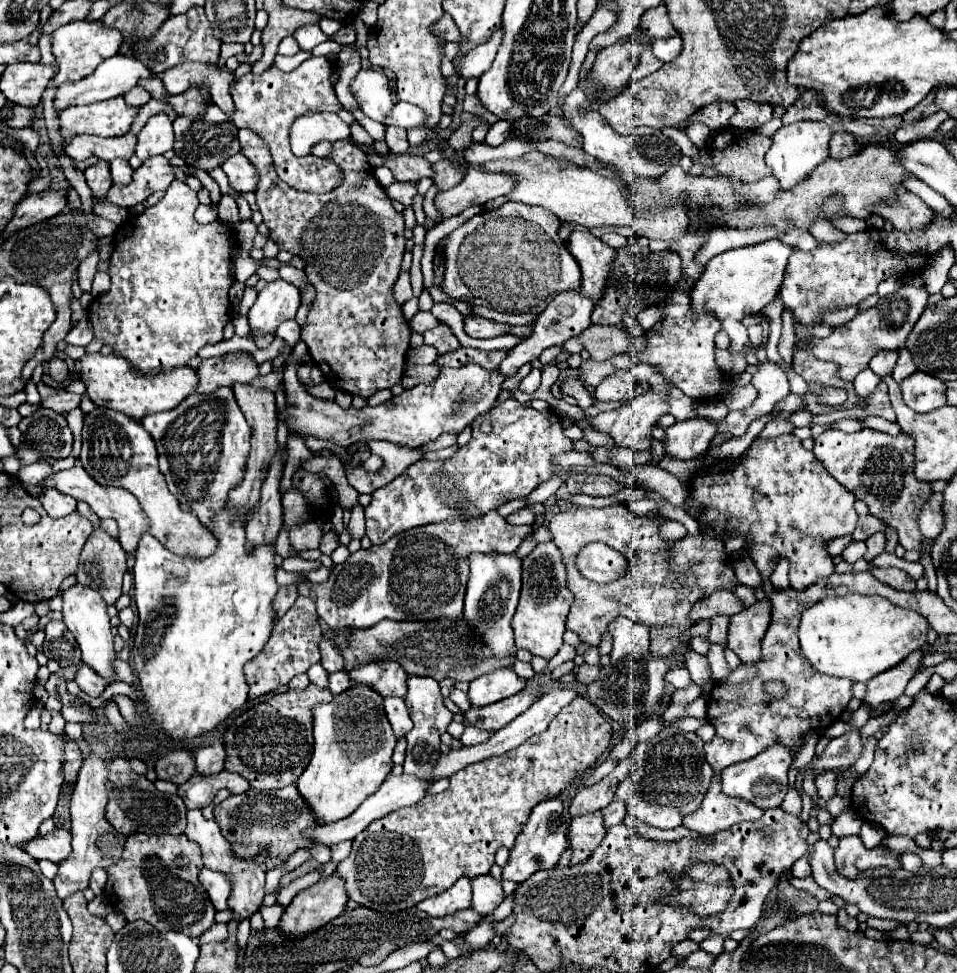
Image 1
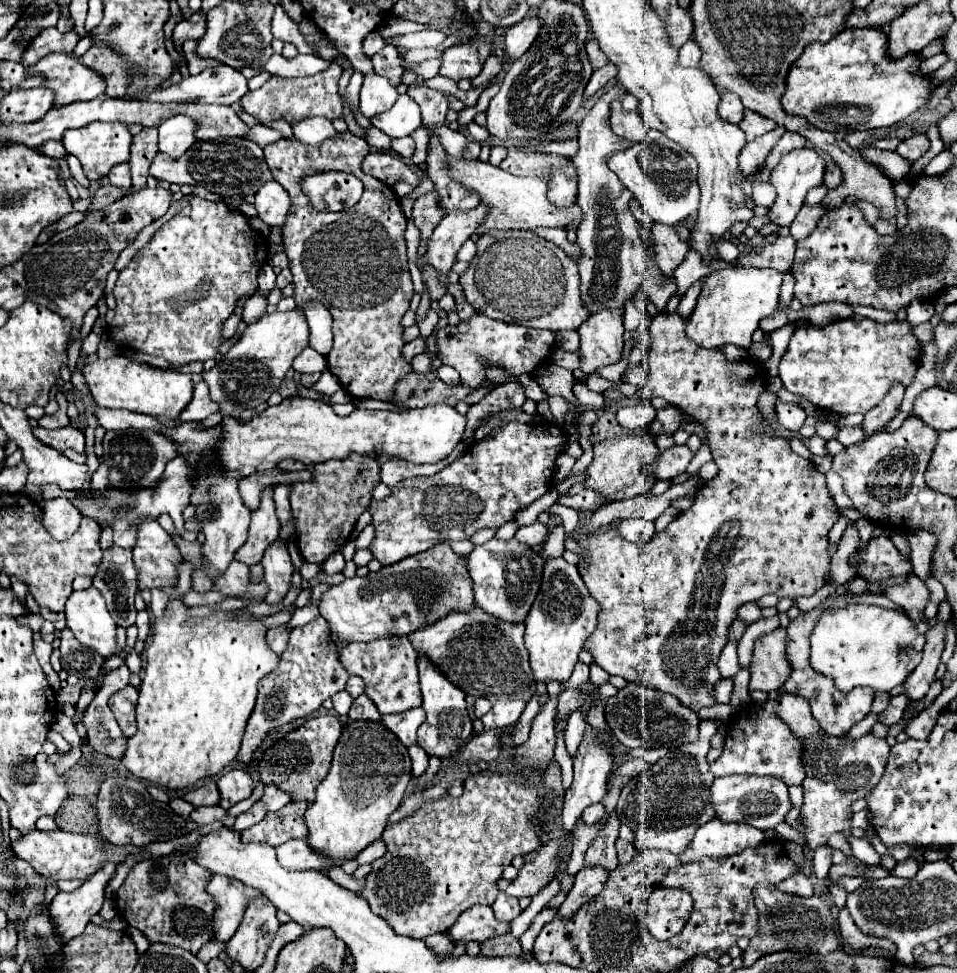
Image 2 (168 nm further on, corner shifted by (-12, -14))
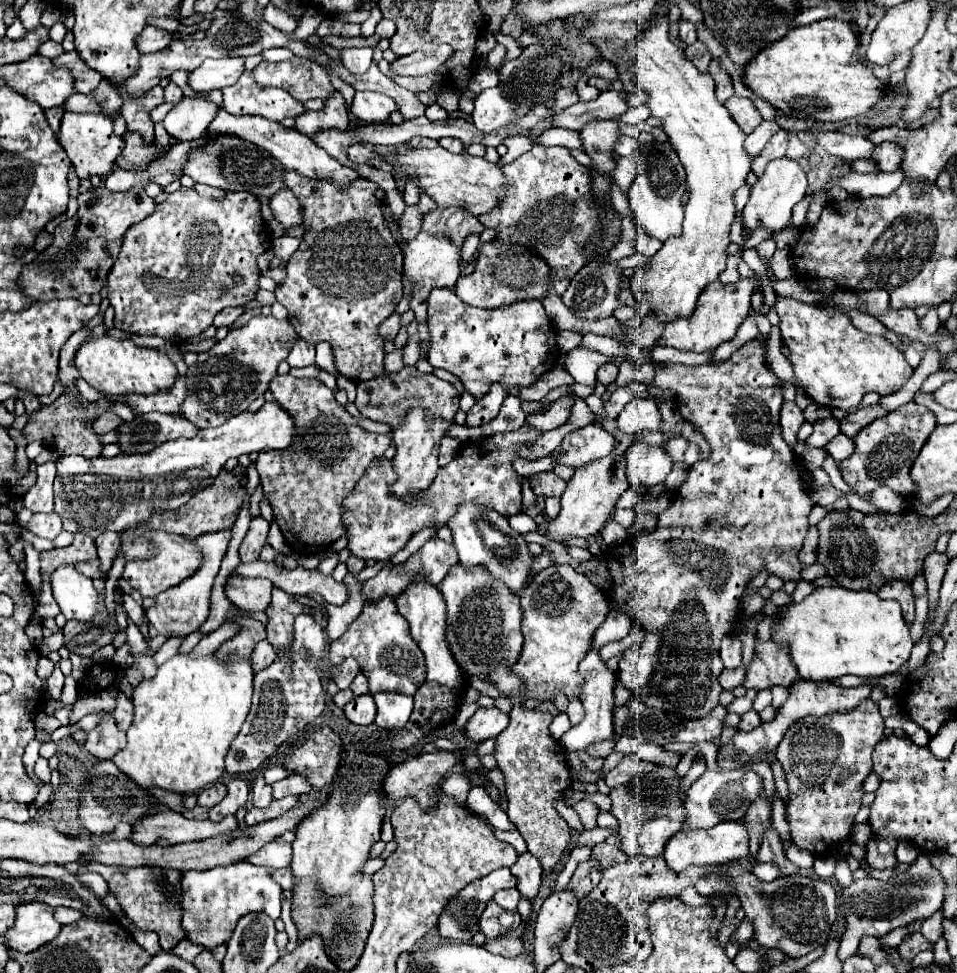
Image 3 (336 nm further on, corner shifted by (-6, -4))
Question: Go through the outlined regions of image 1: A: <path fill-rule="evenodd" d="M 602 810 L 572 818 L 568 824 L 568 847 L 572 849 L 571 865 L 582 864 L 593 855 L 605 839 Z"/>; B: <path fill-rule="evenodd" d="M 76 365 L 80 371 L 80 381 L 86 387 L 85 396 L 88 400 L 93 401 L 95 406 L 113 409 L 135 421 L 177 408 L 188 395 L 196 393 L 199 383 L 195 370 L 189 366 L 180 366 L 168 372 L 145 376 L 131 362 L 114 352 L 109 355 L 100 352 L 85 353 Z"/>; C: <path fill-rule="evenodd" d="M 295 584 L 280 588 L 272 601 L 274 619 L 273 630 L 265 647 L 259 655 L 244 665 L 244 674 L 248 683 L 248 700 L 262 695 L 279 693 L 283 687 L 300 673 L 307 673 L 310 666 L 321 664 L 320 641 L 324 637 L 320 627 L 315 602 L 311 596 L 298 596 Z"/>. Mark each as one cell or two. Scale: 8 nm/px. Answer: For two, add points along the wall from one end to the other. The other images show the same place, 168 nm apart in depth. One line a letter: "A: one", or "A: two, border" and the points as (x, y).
A: one
B: one
C: two, border (297, 595), (294, 602), (276, 620)

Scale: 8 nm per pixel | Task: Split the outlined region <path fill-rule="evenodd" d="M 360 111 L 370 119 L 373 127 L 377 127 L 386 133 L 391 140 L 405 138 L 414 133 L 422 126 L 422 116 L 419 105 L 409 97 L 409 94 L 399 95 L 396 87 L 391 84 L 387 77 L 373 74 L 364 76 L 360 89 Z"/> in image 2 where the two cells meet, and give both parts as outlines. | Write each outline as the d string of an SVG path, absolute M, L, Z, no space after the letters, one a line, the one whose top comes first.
M373 74L364 76L360 89L360 111L368 119L388 111L397 102L399 93L387 77Z
M403 93L397 98L391 109L370 119L373 127L386 133L391 140L405 138L422 126L422 116L419 105Z

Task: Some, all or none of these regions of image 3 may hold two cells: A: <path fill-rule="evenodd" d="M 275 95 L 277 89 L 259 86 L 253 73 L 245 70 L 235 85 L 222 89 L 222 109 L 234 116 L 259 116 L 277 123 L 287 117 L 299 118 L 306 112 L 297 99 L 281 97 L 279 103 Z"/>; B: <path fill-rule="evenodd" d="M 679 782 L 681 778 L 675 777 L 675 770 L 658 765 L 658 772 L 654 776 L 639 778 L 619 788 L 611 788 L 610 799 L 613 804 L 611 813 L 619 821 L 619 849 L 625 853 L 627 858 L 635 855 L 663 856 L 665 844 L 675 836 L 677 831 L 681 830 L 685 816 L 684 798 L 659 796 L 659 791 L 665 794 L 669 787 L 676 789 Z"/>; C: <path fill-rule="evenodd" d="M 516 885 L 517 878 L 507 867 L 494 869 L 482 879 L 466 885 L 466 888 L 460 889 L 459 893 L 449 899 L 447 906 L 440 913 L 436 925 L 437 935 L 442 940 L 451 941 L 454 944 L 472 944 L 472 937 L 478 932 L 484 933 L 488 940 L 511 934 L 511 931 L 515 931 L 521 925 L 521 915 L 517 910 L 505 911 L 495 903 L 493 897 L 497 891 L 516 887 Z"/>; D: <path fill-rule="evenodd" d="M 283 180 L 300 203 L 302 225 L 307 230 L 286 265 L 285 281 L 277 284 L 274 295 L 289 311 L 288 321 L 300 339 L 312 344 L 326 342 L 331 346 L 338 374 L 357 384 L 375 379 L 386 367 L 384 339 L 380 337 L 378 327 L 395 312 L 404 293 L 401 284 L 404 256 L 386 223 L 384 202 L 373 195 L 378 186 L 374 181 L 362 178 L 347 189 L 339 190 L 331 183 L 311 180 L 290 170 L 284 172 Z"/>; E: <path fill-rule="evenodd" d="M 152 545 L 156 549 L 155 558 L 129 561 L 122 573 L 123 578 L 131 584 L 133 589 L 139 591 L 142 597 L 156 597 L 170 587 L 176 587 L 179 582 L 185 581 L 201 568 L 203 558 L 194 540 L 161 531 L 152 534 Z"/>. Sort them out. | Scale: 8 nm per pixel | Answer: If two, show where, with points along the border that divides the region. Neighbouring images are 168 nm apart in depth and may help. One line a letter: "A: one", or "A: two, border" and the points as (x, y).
A: one
B: one
C: two, border (492, 900), (486, 905), (480, 915), (480, 931)
D: one
E: one

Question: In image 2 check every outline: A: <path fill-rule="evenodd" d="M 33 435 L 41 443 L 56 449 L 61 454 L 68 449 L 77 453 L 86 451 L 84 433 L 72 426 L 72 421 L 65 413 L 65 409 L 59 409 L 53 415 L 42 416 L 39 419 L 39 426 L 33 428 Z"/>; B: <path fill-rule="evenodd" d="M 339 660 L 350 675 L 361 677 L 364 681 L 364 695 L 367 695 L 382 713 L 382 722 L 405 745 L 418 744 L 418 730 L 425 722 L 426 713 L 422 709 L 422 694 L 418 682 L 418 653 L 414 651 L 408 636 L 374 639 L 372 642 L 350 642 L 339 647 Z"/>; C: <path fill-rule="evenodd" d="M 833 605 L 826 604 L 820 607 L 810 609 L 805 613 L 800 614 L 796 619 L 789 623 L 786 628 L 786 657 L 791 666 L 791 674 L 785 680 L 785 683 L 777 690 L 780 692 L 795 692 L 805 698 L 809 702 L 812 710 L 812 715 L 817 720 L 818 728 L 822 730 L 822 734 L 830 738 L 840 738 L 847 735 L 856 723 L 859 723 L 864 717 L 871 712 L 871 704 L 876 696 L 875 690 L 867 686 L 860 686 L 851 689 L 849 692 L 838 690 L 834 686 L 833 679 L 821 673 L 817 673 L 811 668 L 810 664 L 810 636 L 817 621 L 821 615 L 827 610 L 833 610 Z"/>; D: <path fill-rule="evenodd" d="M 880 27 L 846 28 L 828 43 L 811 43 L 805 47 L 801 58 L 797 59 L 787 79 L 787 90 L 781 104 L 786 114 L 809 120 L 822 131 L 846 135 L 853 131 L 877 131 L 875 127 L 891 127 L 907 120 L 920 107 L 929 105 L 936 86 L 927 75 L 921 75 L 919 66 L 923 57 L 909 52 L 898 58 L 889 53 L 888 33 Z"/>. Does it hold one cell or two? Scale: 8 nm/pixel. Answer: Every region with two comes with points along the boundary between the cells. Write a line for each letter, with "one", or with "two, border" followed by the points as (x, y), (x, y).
A: two, border (71, 424), (56, 428), (39, 426)
B: two, border (421, 707), (408, 708), (402, 712), (385, 713), (382, 715)
C: one
D: one

